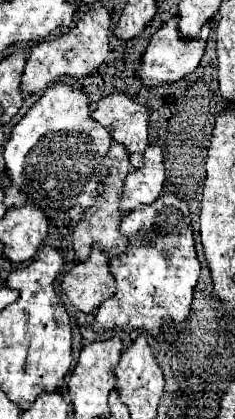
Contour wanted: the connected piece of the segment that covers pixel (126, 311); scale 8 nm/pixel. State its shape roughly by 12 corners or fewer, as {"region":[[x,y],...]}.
{"region":[[173,193],[123,217],[139,247],[111,259],[117,291],[93,329],[189,315],[201,275],[189,205]]}

